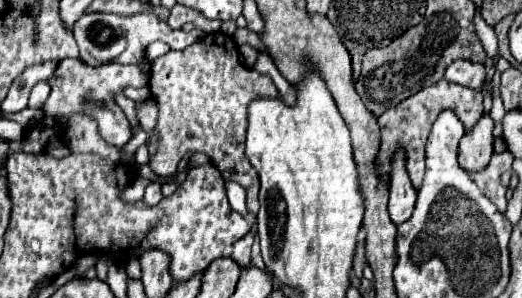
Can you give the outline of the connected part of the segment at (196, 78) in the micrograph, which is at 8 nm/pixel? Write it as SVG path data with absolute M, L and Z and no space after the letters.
M210 33L202 41L186 47L186 51L170 51L170 55L162 55L152 63L150 71L150 93L158 103L160 117L156 129L160 131L160 147L156 157L150 161L150 169L160 177L170 177L176 173L180 159L188 153L202 151L210 157L210 161L222 171L226 181L236 181L248 191L248 213L256 217L258 213L258 191L260 181L254 167L244 155L244 141L246 141L246 127L248 127L248 105L256 99L278 99L278 89L274 87L268 75L262 75L254 69L246 69L238 55L238 45L234 51L234 41L222 33Z

